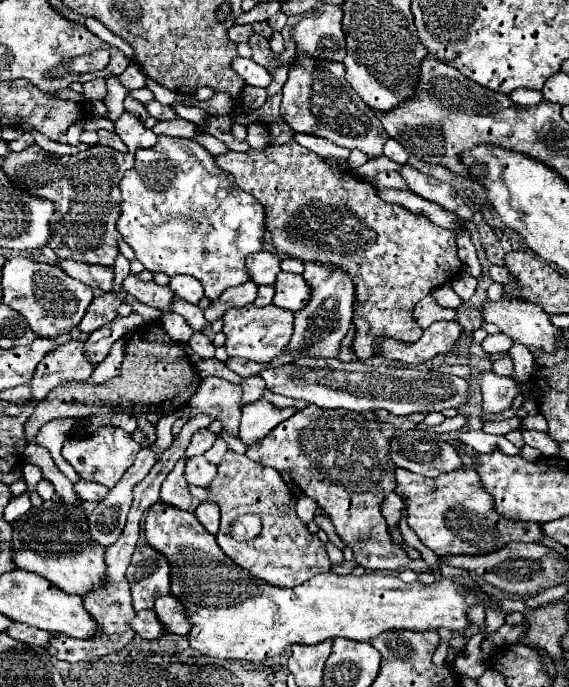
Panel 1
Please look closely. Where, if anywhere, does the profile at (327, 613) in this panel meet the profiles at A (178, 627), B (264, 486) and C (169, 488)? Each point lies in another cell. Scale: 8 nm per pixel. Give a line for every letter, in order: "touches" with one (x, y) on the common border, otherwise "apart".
A: touches (185, 611)
B: touches (260, 577)
C: touches (172, 506)

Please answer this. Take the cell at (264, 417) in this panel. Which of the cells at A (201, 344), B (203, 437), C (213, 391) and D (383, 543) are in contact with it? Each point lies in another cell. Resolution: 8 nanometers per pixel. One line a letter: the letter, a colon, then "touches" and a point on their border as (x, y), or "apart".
A: apart
B: apart
C: touches (240, 420)
D: touches (273, 428)

